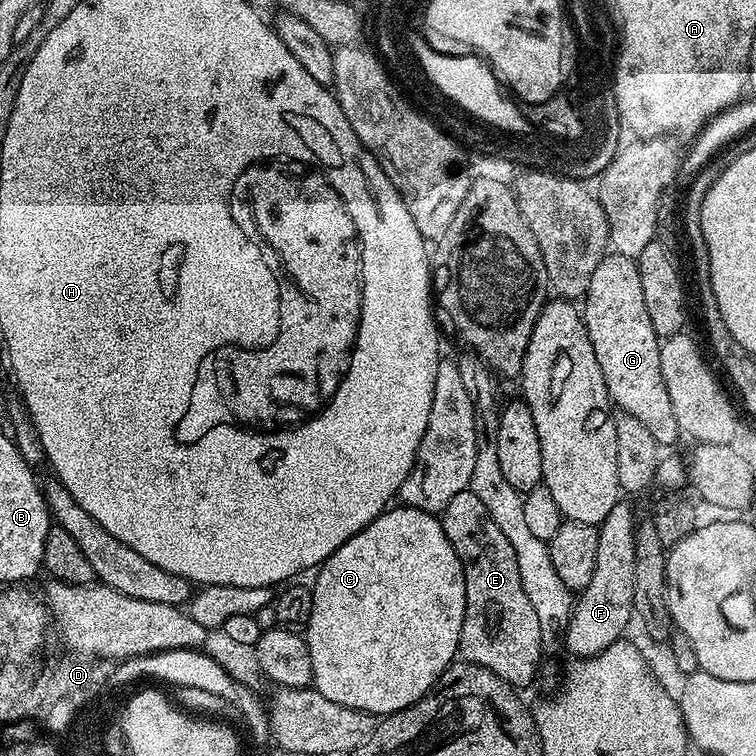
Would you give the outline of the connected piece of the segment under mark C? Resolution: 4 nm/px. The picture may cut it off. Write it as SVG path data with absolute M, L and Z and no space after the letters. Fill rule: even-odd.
M389 507L381 516L374 518L370 526L354 534L354 538L350 538L342 546L338 546L338 550L334 550L334 554L330 554L330 558L320 565L315 576L316 584L311 585L310 622L308 629L302 635L310 650L312 684L316 691L321 692L330 702L338 702L342 706L370 712L377 718L389 716L391 712L402 710L418 698L422 698L422 694L431 690L436 679L447 670L448 665L457 659L462 634L462 618L466 614L466 582L462 562L458 554L454 554L454 546L450 546L450 538L446 538L446 530L442 530L439 515L417 508Z

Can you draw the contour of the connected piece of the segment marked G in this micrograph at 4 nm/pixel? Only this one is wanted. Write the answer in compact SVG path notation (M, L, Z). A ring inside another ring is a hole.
M609 254L602 262L598 262L598 270L590 274L590 286L582 298L582 315L590 334L590 346L594 346L594 358L598 358L598 366L602 366L602 378L606 378L609 400L619 411L634 414L634 418L645 424L646 430L654 434L660 445L668 446L676 439L681 439L678 418L674 418L674 406L666 394L666 382L662 378L662 340L654 334L654 326L650 326L650 314L646 314L646 302L642 302L642 278L638 278L638 266L633 257Z

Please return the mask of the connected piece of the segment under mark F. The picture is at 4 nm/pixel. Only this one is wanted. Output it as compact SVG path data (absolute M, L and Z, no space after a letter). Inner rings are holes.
M621 502L606 514L598 526L598 562L594 562L594 578L575 597L572 617L563 633L564 644L576 658L597 656L615 640L621 639L626 624L634 613L634 542L638 527L632 508Z

